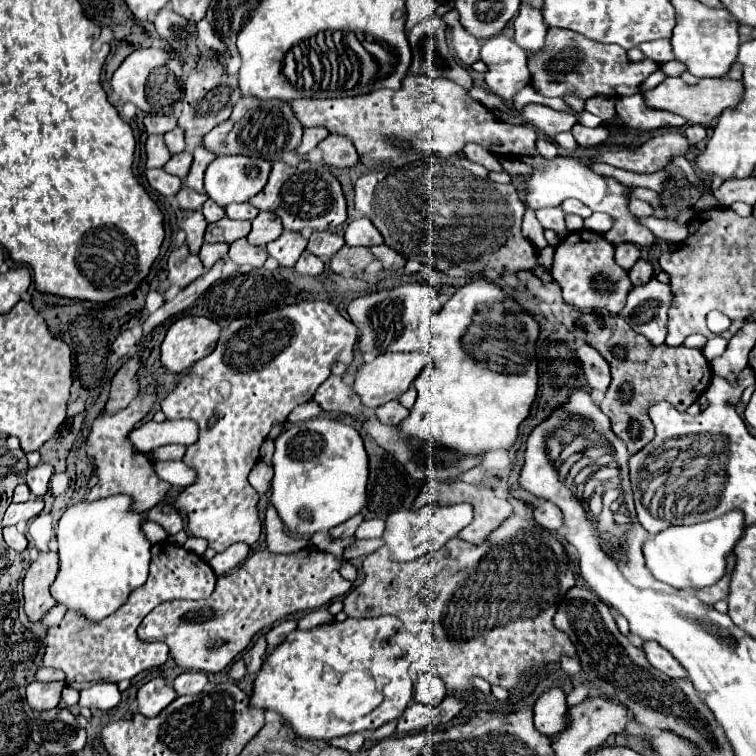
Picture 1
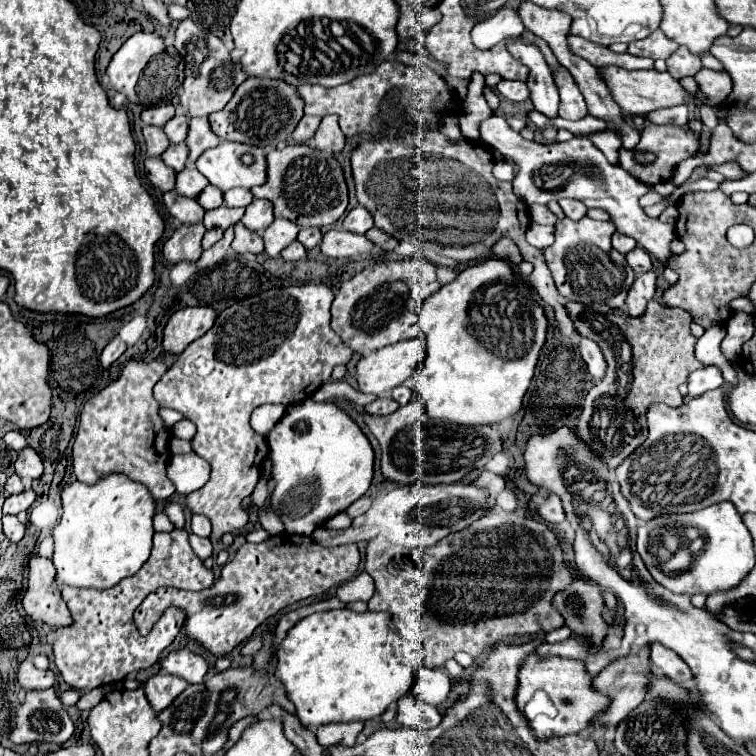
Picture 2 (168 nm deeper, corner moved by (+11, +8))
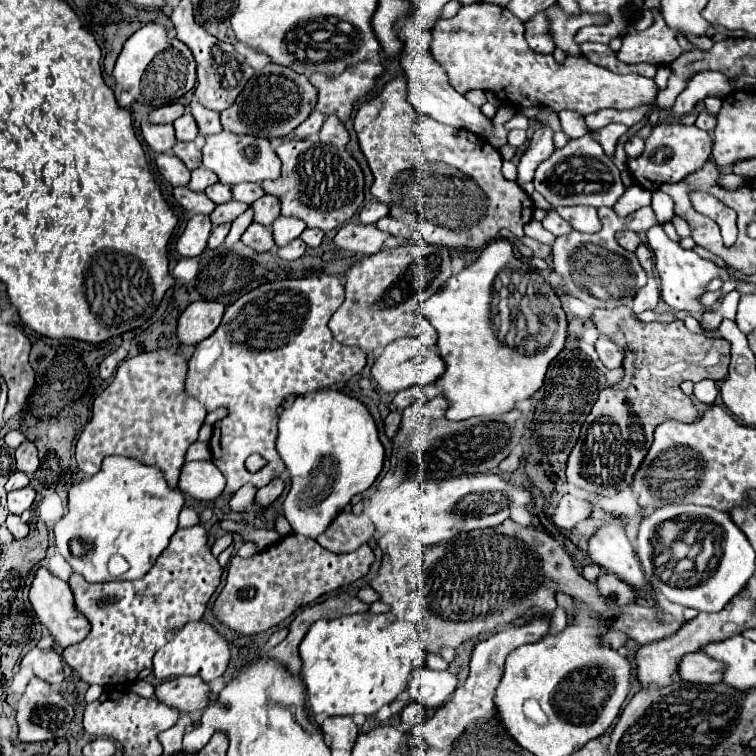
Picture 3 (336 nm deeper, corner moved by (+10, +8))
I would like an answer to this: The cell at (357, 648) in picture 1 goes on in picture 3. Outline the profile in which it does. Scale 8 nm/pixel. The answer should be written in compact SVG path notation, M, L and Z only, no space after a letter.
M391 611L381 615L371 613L357 613L357 615L345 615L333 621L315 621L309 631L305 633L305 639L299 647L301 655L301 677L307 687L309 695L309 707L313 715L375 715L377 709L383 705L389 705L397 699L401 691L409 685L409 675L425 665L425 655L421 649L421 643L411 639L409 625L401 619L397 619Z

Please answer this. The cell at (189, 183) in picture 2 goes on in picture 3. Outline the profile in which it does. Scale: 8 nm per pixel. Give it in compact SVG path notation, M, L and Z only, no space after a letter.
M197 167L191 171L191 181L189 181L189 189L191 191L203 191L205 187L217 183L217 175L213 175L213 171L207 171L203 167Z

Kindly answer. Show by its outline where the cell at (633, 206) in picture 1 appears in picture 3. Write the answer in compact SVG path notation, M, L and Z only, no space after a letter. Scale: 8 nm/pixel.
M655 191L655 193L653 193L651 207L653 207L659 223L671 221L671 217L675 215L675 211L673 211L673 199L669 199L669 195L665 195L663 191Z

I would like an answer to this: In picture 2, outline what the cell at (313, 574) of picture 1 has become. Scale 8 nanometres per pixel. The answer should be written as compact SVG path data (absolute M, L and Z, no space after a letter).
M272 535L264 543L244 543L236 557L228 561L220 573L220 579L200 593L188 593L172 587L162 587L150 593L142 607L136 609L136 625L140 633L148 633L152 623L160 613L176 605L186 611L188 619L184 623L186 635L200 641L214 655L228 655L236 645L248 639L258 625L268 617L274 617L282 609L326 593L334 585L342 585L358 573L360 551L356 545L340 547L320 547L310 537L302 535Z

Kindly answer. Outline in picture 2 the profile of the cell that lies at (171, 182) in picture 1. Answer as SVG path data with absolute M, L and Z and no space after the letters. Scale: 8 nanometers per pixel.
M160 157L154 159L146 159L146 171L148 171L148 179L152 181L152 185L160 187L162 191L172 191L176 185L176 171L172 167L168 167Z

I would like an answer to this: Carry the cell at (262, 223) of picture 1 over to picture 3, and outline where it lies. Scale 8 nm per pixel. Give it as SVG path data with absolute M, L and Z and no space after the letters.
M263 195L255 203L251 203L251 209L253 209L253 221L257 221L265 227L271 227L271 223L281 215L279 213L281 211L279 199L273 195Z

